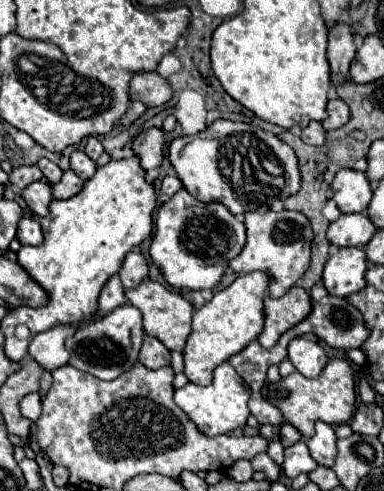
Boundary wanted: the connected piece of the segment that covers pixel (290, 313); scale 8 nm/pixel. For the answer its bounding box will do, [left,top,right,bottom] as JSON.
[259,287,311,347]

